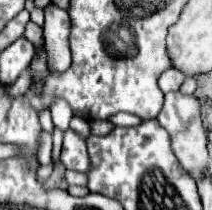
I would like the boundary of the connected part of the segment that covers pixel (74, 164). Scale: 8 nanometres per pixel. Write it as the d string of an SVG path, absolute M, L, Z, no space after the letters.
M70 129L64 133L64 147L62 147L62 163L66 169L88 173L90 169L90 155L86 151L86 141L74 135Z

